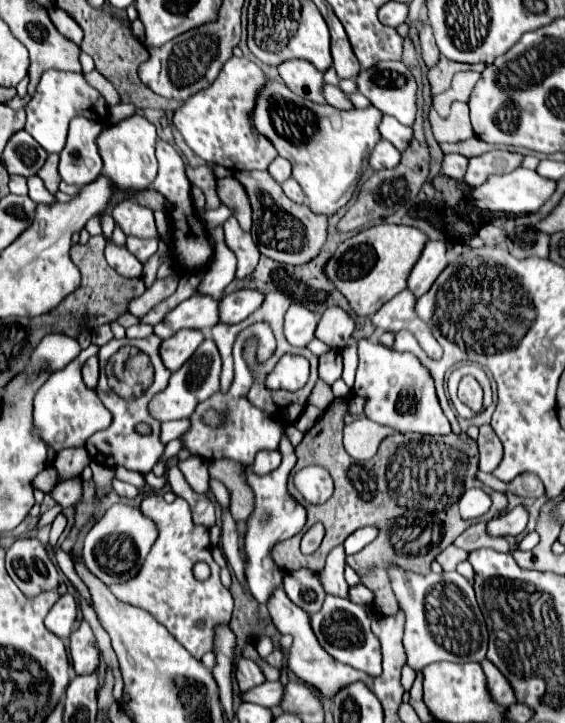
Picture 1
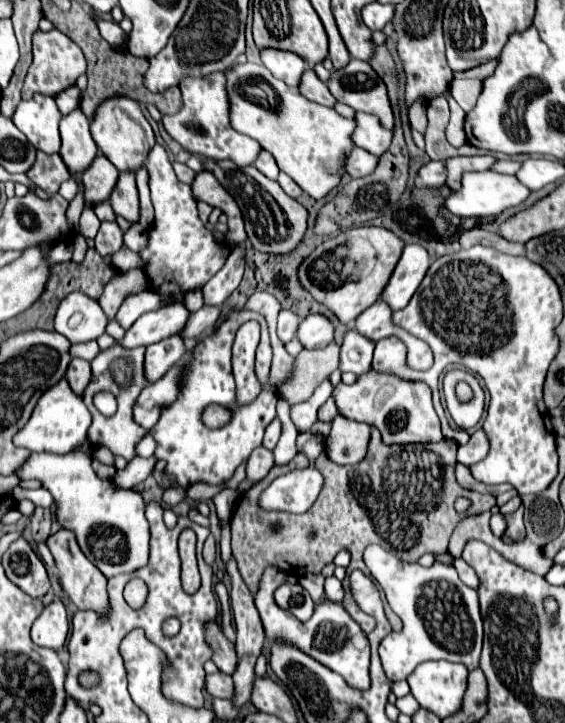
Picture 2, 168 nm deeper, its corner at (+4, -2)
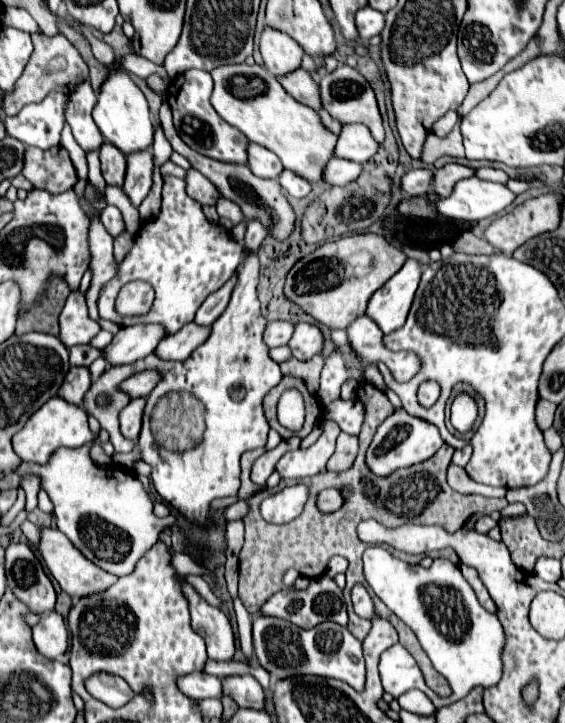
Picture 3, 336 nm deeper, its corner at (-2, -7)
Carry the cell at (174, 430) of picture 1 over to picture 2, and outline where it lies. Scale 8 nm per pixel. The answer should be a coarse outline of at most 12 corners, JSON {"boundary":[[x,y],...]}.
{"boundary":[[146,435],[136,445],[140,457],[152,457],[156,441]]}

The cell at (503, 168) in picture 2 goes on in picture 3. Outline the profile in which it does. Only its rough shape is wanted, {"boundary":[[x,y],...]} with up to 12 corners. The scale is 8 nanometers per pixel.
{"boundary":[[480,168],[476,176],[482,180],[506,184],[506,172],[494,168]]}

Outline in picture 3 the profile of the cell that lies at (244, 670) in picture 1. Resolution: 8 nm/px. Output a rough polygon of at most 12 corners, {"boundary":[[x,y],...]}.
{"boundary":[[190,584],[192,628],[204,638],[208,658],[232,660],[236,638],[228,616]]}

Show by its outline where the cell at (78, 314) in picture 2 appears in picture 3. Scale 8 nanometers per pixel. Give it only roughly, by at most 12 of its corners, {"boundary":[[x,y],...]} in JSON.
{"boundary":[[82,290],[70,292],[70,320],[60,314],[60,340],[90,344],[102,330],[88,316]]}

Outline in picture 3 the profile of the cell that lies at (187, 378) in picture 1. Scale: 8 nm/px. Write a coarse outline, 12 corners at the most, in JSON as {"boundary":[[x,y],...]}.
{"boundary":[[146,398],[132,400],[120,412],[120,430],[138,440]]}

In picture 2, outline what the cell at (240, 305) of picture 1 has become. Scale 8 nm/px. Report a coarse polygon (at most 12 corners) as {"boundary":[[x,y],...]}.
{"boundary":[[218,307],[190,313],[182,339],[200,339],[220,317]]}

